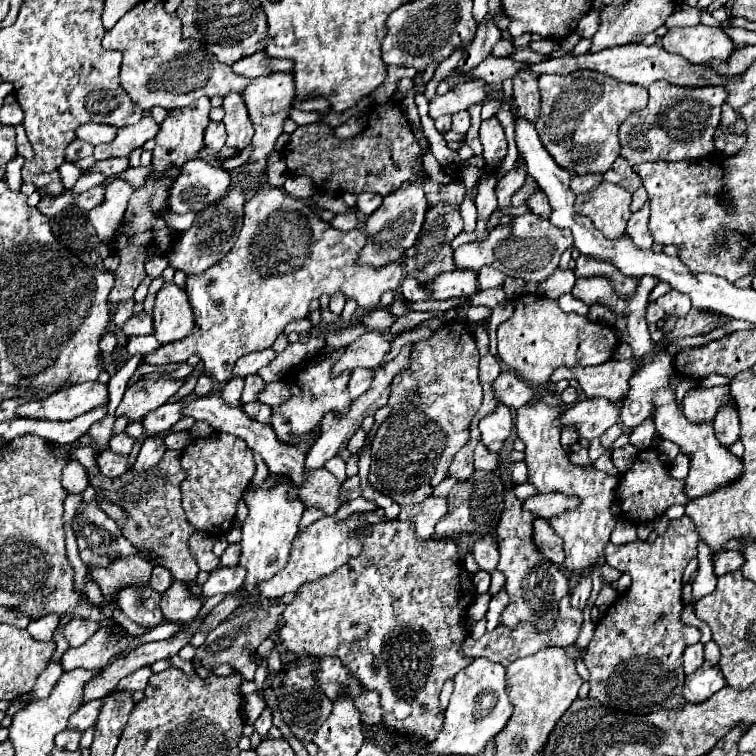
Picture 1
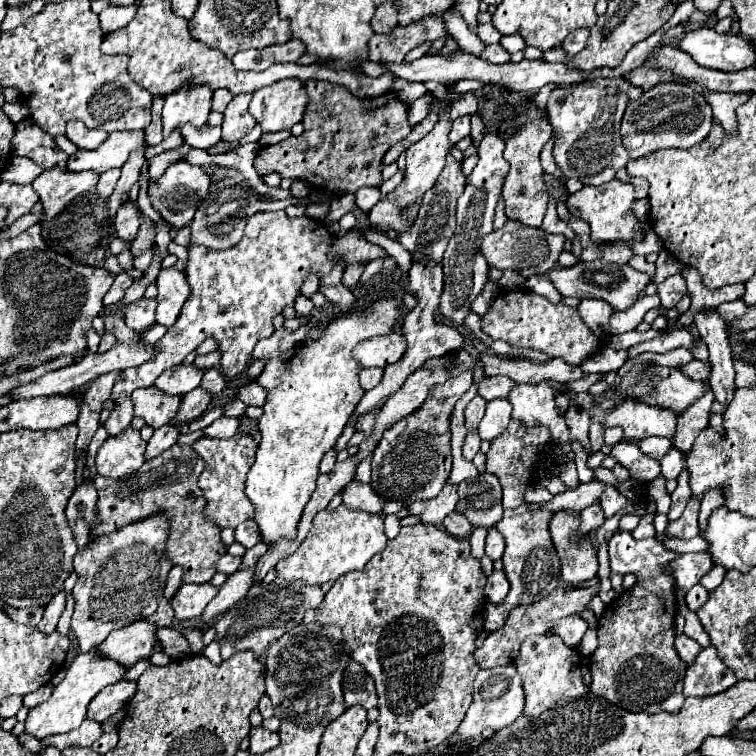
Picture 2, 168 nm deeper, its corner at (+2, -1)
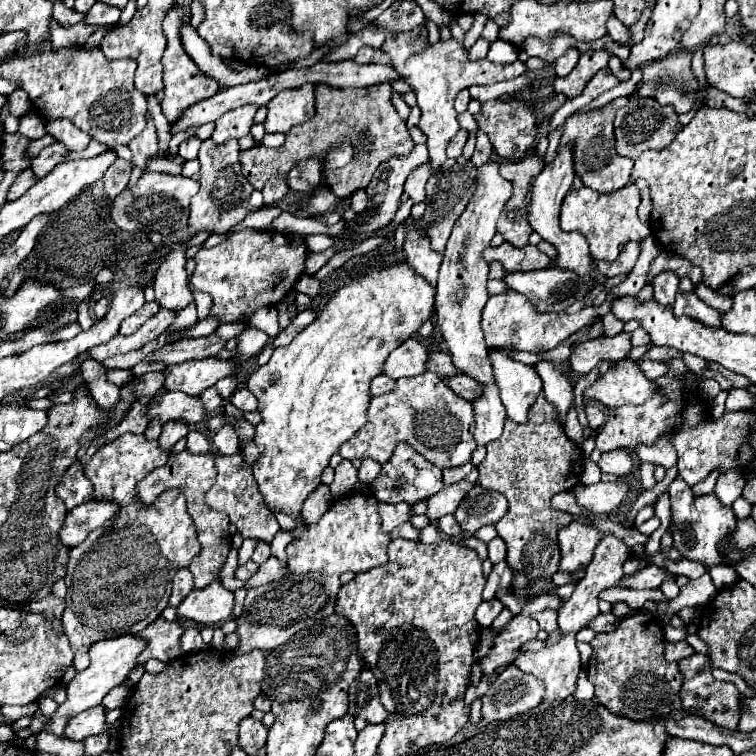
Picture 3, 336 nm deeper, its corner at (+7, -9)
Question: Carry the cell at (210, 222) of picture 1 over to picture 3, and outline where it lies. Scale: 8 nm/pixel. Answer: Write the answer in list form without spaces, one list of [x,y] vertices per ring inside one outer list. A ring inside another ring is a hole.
[[[207,139],[199,151],[199,193],[191,199],[191,215],[189,215],[189,231],[199,233],[215,233],[225,235],[235,225],[239,225],[249,213],[249,197],[253,193],[253,185],[241,175],[239,167],[239,141],[229,141],[223,145],[215,145]]]

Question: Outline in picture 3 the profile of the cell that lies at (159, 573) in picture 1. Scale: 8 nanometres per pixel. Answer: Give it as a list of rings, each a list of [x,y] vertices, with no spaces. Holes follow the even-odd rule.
[[[179,569],[173,577],[173,593],[169,597],[169,605],[177,607],[181,603],[181,599],[193,589],[193,577],[187,569]]]

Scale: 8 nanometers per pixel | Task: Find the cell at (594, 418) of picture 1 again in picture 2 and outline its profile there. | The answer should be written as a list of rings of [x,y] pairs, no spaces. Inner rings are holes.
[[[624,401],[620,407],[606,415],[604,427],[622,427],[628,441],[642,441],[654,435],[672,439],[676,433],[676,419],[678,415],[670,409]]]

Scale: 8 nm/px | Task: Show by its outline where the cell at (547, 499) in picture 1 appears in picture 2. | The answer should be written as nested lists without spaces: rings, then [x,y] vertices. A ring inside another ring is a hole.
[[[598,479],[590,481],[590,483],[580,483],[574,491],[566,491],[556,495],[548,505],[530,505],[530,509],[538,509],[538,507],[548,507],[550,511],[582,511],[590,505],[594,505],[600,495],[604,493],[606,485],[600,483]]]

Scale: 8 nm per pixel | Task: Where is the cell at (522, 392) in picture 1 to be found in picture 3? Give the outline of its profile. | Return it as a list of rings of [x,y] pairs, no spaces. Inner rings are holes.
[[[455,375],[453,379],[447,381],[447,385],[449,385],[459,397],[463,397],[463,399],[467,399],[467,401],[475,401],[475,399],[479,399],[479,397],[483,395],[483,385],[477,383],[477,381],[473,381],[473,379],[467,377],[467,375]]]

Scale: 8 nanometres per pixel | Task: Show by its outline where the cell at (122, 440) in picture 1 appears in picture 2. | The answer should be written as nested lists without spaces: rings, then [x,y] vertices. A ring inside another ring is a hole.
[[[120,395],[118,399],[114,399],[114,409],[104,427],[112,437],[116,437],[124,431],[126,425],[130,425],[132,419],[134,419],[134,403],[130,403],[130,395]]]

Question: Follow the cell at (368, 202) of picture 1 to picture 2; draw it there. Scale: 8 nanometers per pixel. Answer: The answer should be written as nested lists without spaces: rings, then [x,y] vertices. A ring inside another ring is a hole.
[[[362,187],[362,189],[358,189],[356,193],[356,205],[362,209],[362,211],[370,211],[376,203],[378,203],[378,199],[380,199],[380,191],[378,191],[378,187]]]

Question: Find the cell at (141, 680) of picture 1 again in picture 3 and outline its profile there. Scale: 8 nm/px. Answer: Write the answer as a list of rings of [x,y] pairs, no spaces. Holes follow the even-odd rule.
[[[95,705],[91,709],[85,709],[77,717],[73,717],[65,727],[65,737],[73,741],[83,741],[89,735],[99,735],[105,731],[105,707]]]

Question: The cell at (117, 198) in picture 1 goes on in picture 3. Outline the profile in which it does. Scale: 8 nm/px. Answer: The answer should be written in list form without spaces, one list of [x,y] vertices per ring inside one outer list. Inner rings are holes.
[[[149,117],[149,123],[145,127],[145,131],[141,131],[141,135],[137,135],[137,139],[133,139],[129,143],[129,149],[133,153],[131,157],[131,167],[139,167],[141,171],[145,171],[149,159],[153,155],[157,155],[157,133],[155,133],[155,123]]]

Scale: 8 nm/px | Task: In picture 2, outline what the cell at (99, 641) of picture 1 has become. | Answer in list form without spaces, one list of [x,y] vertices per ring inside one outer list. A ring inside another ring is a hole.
[[[136,621],[118,631],[112,631],[104,643],[98,645],[98,653],[118,661],[124,667],[132,667],[138,661],[152,655],[158,637],[158,627],[150,621]]]

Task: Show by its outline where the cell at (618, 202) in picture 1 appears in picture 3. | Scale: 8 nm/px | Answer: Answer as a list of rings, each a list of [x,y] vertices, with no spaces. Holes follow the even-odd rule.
[[[629,183],[613,193],[599,193],[587,187],[571,189],[563,199],[561,229],[585,235],[589,251],[597,261],[599,259],[613,261],[615,257],[619,257],[623,245],[627,245],[629,241],[643,241],[645,237],[651,235],[649,223],[639,221],[637,207],[639,207],[639,189],[635,183]]]

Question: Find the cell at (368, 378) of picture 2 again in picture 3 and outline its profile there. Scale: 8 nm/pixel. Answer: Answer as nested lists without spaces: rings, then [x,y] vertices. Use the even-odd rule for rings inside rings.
[[[377,375],[377,379],[373,379],[371,381],[371,387],[369,387],[369,395],[371,397],[377,397],[377,395],[381,395],[381,393],[385,393],[385,391],[391,391],[393,389],[393,379],[389,379],[387,375]]]

